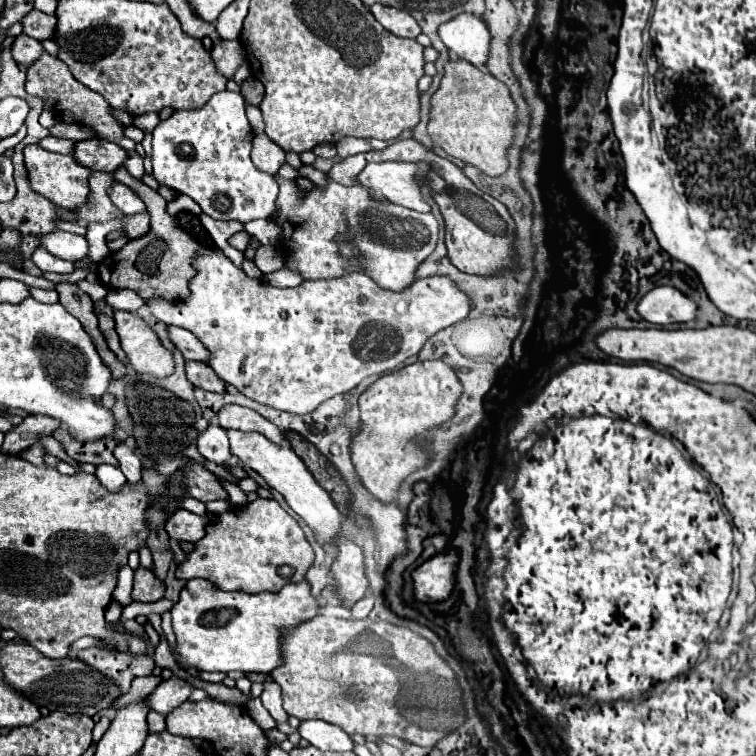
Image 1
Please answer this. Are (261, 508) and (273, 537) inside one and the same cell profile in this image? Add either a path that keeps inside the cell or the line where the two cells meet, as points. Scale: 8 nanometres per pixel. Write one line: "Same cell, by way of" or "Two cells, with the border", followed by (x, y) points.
Same cell, by way of (269, 518)

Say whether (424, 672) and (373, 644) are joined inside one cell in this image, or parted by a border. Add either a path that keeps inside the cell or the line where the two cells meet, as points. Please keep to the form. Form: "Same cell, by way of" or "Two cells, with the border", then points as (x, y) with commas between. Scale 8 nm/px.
Same cell, by way of (412, 674)

